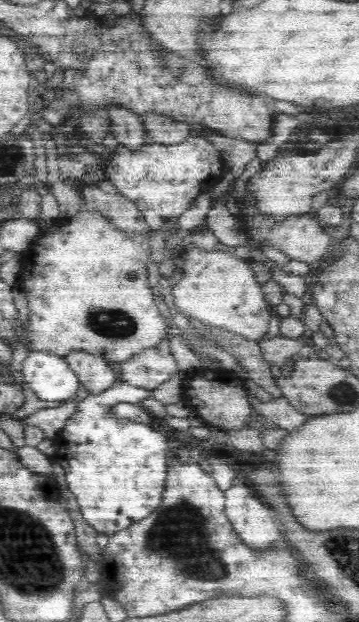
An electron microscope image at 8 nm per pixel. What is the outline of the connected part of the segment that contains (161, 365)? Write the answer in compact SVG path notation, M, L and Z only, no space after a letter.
M166 336L154 346L148 346L118 362L122 381L149 390L156 389L171 375L179 373L176 365Z

